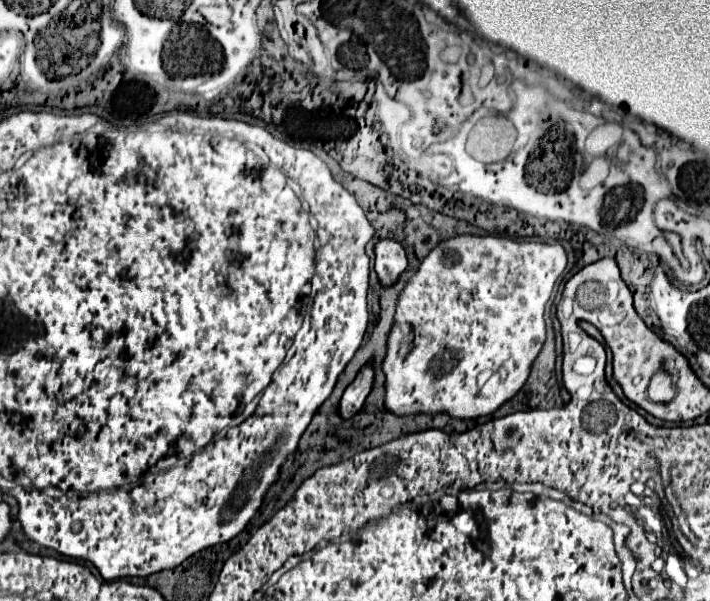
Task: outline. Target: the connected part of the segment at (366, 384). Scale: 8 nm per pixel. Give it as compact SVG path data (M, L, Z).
M367 363L367 365L357 373L355 381L345 389L345 393L343 393L343 397L341 397L341 405L339 405L341 417L349 419L351 415L355 415L355 413L363 407L367 395L371 393L373 381L375 381L375 373L373 373L371 363Z

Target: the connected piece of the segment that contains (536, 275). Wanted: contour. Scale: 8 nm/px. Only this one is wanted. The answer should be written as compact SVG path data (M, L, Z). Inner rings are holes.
M487 234L487 237L475 237L475 235L459 235L447 241L441 241L421 263L419 271L411 277L411 281L407 283L407 287L403 289L399 303L397 303L397 313L395 313L395 323L393 323L393 331L389 337L389 349L387 349L387 357L383 363L383 371L385 371L385 409L397 413L397 415L409 415L409 413L439 413L445 411L457 419L475 419L481 415L489 415L493 413L499 405L503 405L505 401L509 401L527 381L529 377L529 369L531 363L535 361L535 357L541 351L541 345L545 341L545 319L543 319L543 309L545 303L551 297L553 285L559 279L559 275L565 271L567 265L567 255L561 247L559 241L551 243L543 243L543 241L535 242L535 240L511 239L505 235ZM409 337L411 339L411 351L403 357L403 353L399 353L403 339Z

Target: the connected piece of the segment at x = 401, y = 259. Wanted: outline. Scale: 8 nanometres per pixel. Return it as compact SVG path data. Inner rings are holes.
M383 239L375 245L375 271L383 287L395 285L405 269L407 269L405 249L397 241Z

